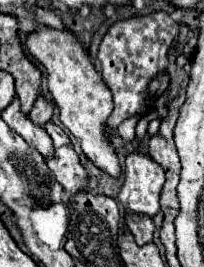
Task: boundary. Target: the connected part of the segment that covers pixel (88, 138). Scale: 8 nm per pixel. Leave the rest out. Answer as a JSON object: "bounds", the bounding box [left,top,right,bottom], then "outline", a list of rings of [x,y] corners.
{"bounds":[26,26,120,176],"outline":[[[52,26],[34,30],[26,36],[26,48],[28,52],[46,68],[48,72],[48,88],[50,94],[60,108],[60,122],[80,138],[84,154],[104,172],[110,176],[120,174],[120,164],[114,154],[114,148],[110,140],[104,136],[104,122],[110,116],[114,104],[112,104],[112,92],[102,80],[100,72],[94,68],[90,56],[82,48],[82,44],[76,40],[76,36],[68,30],[58,30]]]}

